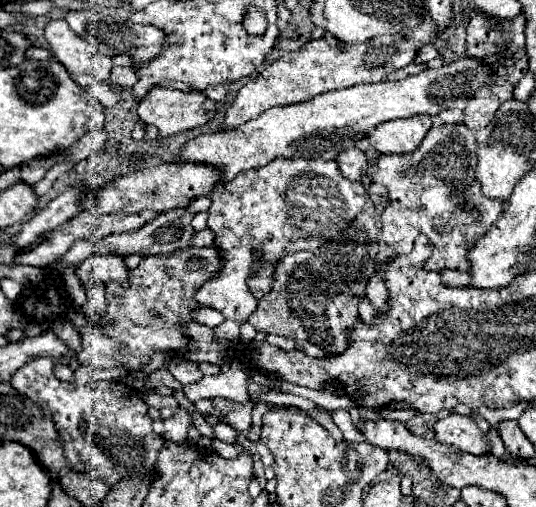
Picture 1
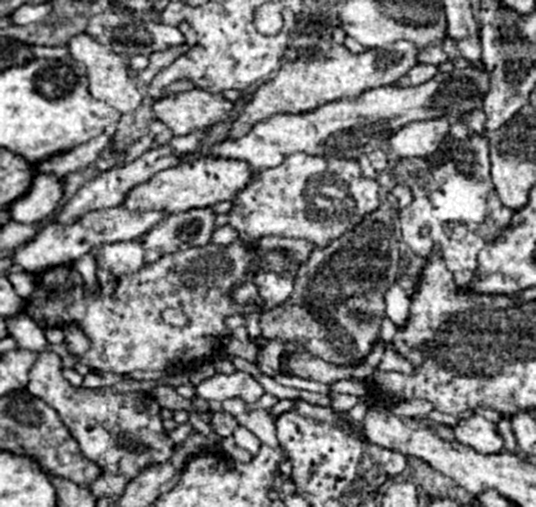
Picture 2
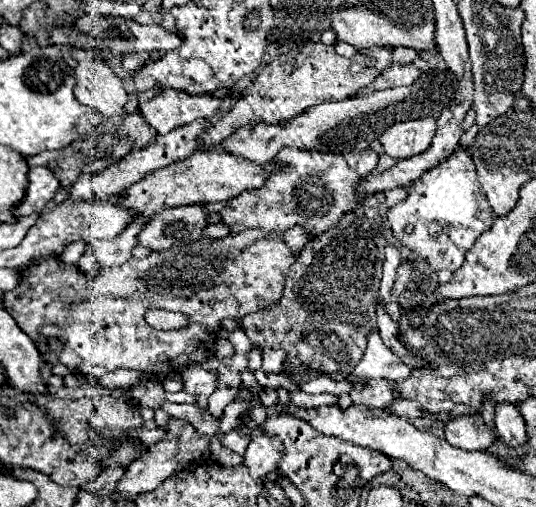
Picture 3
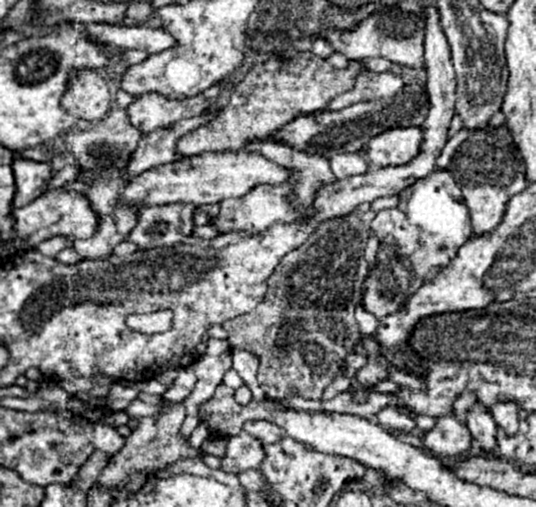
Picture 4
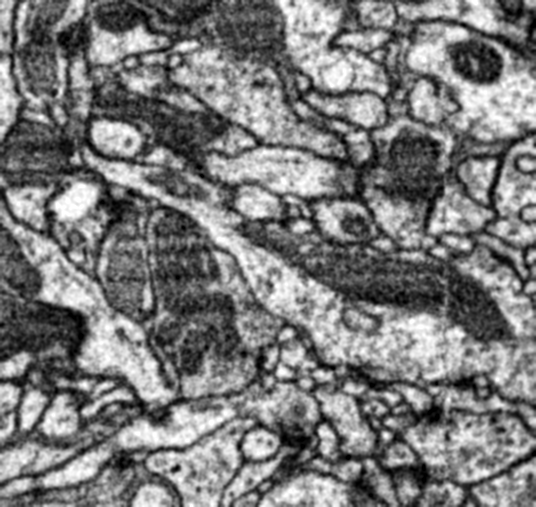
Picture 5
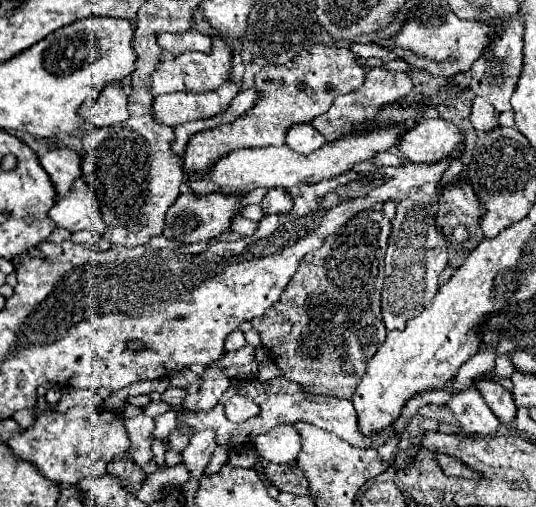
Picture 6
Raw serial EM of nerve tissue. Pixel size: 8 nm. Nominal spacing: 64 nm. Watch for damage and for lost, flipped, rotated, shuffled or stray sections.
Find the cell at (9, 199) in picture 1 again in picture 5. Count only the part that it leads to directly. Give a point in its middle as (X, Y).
(477, 175)

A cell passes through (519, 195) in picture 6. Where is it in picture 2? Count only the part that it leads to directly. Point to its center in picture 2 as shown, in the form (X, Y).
(523, 152)

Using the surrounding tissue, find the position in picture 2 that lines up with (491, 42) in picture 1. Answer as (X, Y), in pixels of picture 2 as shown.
(507, 43)

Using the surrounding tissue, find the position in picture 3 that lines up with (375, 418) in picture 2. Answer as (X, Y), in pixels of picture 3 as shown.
(360, 417)

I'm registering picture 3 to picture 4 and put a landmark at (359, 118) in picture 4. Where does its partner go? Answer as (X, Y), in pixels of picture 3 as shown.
(376, 111)

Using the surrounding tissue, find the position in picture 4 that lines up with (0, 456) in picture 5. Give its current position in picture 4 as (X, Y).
(508, 468)

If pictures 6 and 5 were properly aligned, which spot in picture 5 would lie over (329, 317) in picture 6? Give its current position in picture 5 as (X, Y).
(206, 317)

